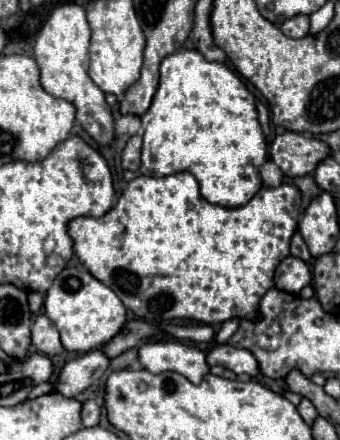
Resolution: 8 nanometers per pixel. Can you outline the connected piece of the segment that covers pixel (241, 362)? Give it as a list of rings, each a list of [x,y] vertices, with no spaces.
[[[230,344],[214,346],[206,350],[206,360],[210,366],[224,366],[230,368],[234,374],[244,374],[244,376],[256,376],[258,374],[258,362],[248,350],[238,350]]]

